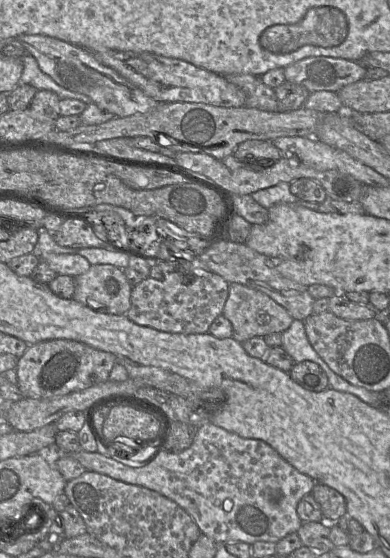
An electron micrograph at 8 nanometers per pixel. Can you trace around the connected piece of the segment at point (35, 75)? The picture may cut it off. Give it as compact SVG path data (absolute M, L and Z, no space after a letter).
M25 54L21 57L21 60L23 71L20 77L20 83L29 84L37 90L50 90L55 92L61 99L78 99L87 105L92 102L91 98L85 94L74 92L56 83L39 68L36 59L31 54Z

